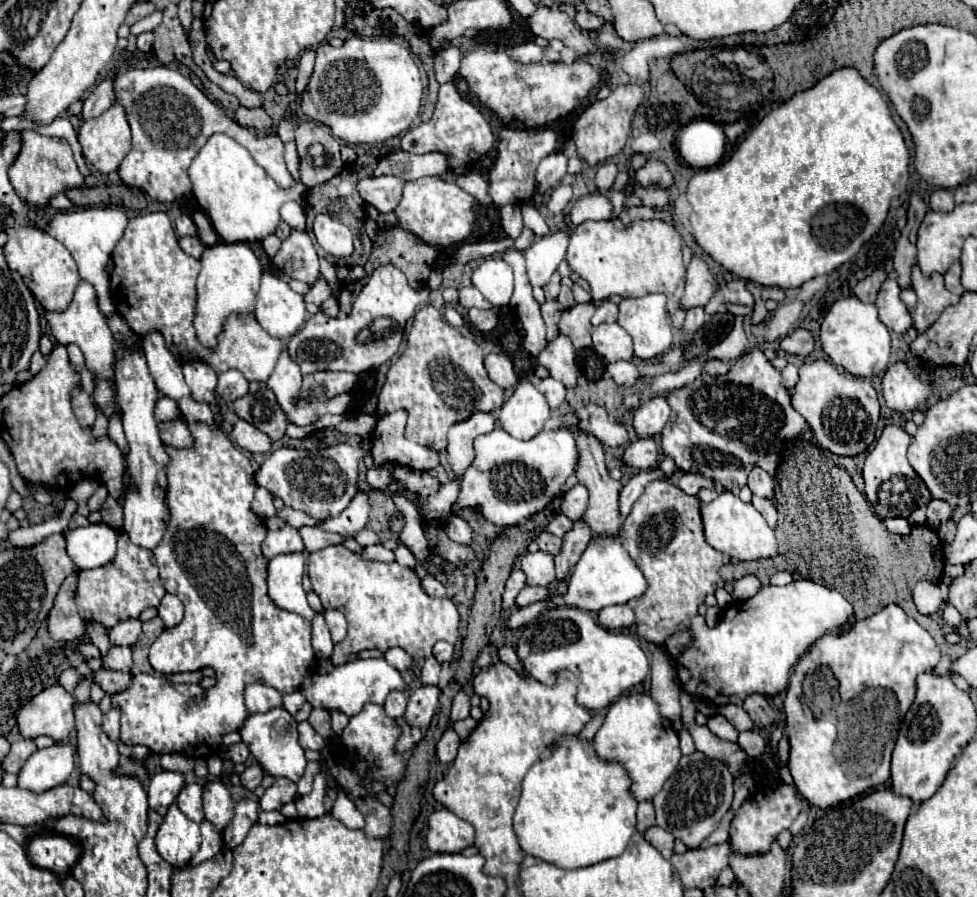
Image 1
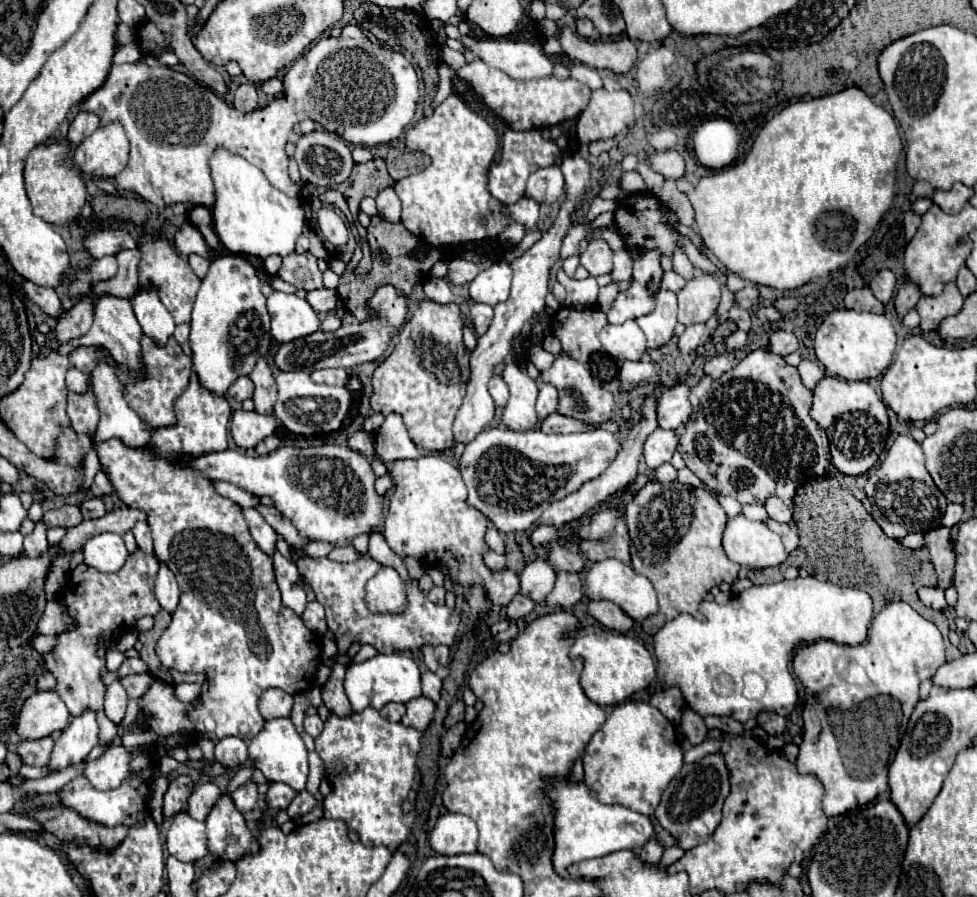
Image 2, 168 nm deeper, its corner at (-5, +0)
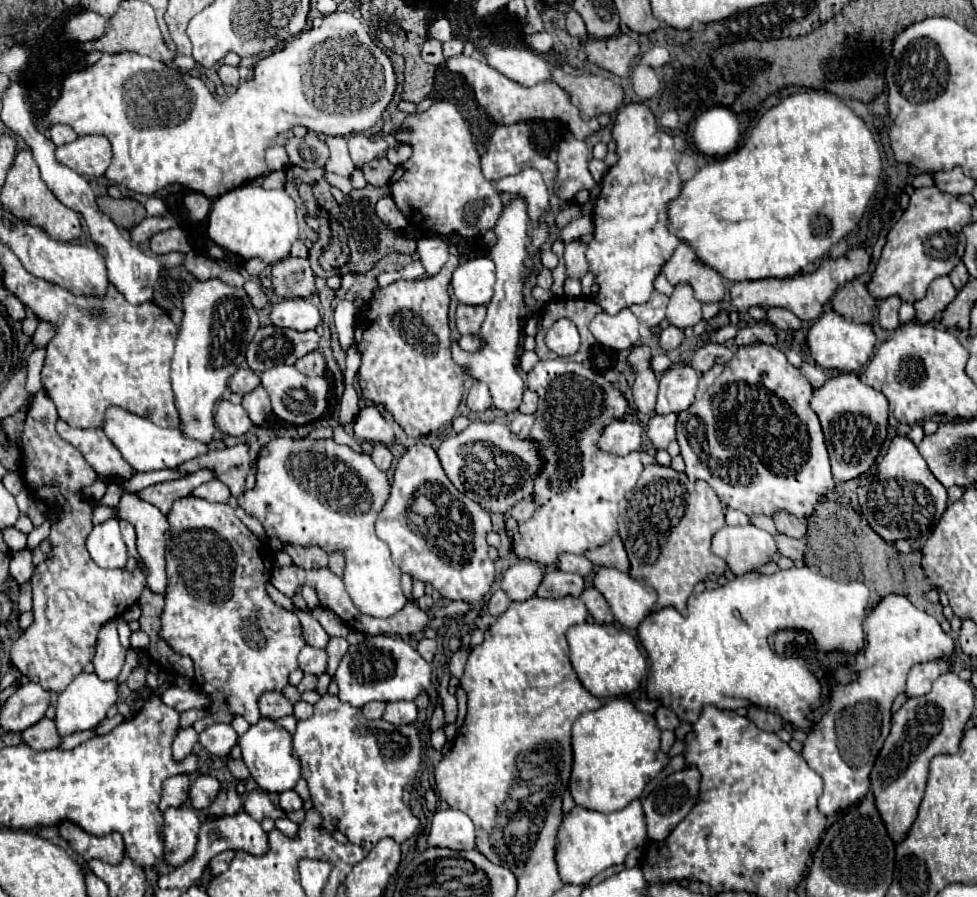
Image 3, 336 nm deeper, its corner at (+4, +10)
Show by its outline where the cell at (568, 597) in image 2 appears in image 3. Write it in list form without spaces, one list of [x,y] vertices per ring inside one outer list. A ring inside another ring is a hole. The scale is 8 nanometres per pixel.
[[[562,570],[546,572],[538,588],[540,598],[564,598],[564,596],[578,598],[582,592],[584,592],[584,578],[580,574],[568,574]]]

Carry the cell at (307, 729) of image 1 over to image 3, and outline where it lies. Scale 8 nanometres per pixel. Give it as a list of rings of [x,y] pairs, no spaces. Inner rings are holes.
[[[296,702],[294,704],[294,718],[296,720],[304,720],[304,718],[310,718],[314,714],[314,708],[312,708],[312,704],[308,704],[308,702]]]

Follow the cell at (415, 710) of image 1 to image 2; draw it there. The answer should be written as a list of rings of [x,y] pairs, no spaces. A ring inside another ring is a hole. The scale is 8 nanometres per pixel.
[[[419,696],[419,698],[413,698],[411,702],[407,702],[407,712],[401,722],[419,732],[425,732],[433,720],[433,712],[435,712],[435,702],[427,696]]]

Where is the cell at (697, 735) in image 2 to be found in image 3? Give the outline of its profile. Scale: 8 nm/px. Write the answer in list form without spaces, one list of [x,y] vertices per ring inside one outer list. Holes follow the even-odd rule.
[[[660,706],[660,708],[654,712],[654,718],[656,718],[656,724],[658,724],[660,730],[674,730],[674,728],[680,726],[678,716],[676,716],[672,710],[664,708],[664,706]]]

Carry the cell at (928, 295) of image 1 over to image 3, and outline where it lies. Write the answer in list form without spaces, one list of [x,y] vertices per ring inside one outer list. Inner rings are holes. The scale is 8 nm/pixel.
[[[942,276],[934,280],[926,292],[926,296],[918,302],[914,302],[916,308],[916,320],[920,322],[932,322],[952,300],[956,298],[956,290],[948,276]]]

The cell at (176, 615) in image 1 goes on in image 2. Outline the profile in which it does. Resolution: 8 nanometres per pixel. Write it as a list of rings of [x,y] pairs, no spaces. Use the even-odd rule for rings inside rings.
[[[163,564],[159,568],[157,582],[155,582],[155,596],[161,604],[161,608],[167,610],[169,614],[173,614],[177,610],[177,606],[179,606],[179,586],[177,586],[171,570],[167,570],[167,566],[163,566]]]

